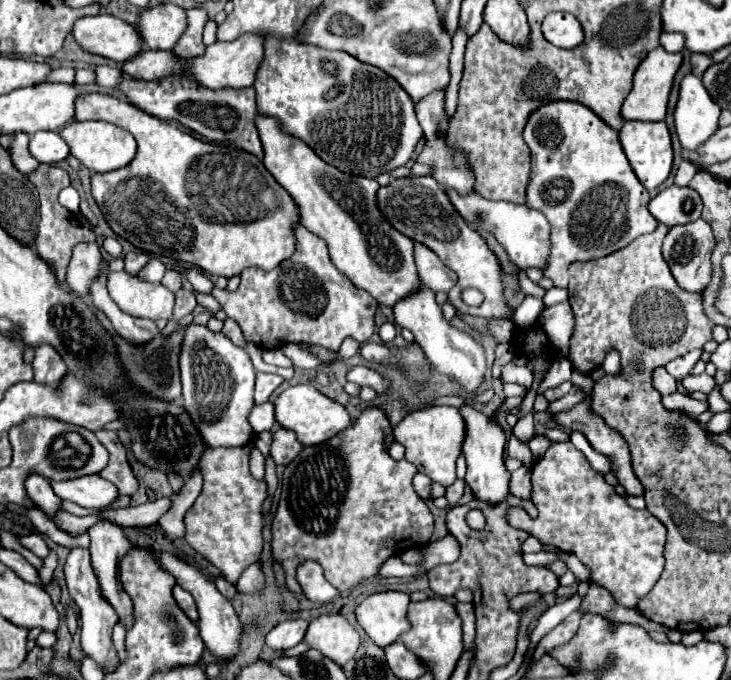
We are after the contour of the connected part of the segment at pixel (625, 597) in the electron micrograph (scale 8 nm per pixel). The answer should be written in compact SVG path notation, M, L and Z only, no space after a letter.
M569 440L551 442L549 450L535 462L531 470L531 484L533 484L531 502L539 510L539 516L532 519L524 509L515 507L508 512L509 524L533 534L541 544L551 544L561 548L563 552L575 554L589 568L593 584L607 588L617 604L625 608L637 608L637 602L655 586L655 582L663 572L665 526L649 510L631 508L625 502L625 498L619 496L611 484L605 482L603 474L591 468L583 452L579 452Z

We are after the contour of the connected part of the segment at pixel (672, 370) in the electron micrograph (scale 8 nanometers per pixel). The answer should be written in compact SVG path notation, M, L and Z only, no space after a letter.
M689 352L687 356L671 360L671 364L667 364L665 368L675 380L683 380L683 378L691 376L691 370L699 362L699 358L701 358L701 352Z

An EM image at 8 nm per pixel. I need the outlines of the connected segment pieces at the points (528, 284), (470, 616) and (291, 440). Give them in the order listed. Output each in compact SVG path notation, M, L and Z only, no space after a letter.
M523 269L519 270L519 284L521 286L521 289L523 292L525 292L526 295L532 295L537 296L538 298L543 298L546 291L545 289L541 288L536 283L532 282L526 275L525 271Z
M457 604L457 612L463 620L463 642L465 642L465 648L473 646L475 644L475 610L473 610L473 604Z
M277 430L273 434L273 444L271 444L271 458L275 460L275 464L289 464L299 452L303 450L303 444L297 442L295 432L291 430Z

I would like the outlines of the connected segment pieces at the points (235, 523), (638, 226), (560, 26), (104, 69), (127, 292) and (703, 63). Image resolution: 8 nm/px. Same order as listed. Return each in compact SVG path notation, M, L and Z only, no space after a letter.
M249 444L243 448L213 448L199 460L203 490L185 514L185 540L233 584L241 572L253 564L263 546L263 502L267 500L265 480L255 480L249 472Z
M555 100L555 102L547 102L545 106L539 106L535 112L531 112L527 124L525 124L525 130L523 130L523 138L531 150L531 182L527 186L527 206L529 208L535 208L539 212L543 212L551 224L551 252L549 252L549 260L547 260L547 268L545 272L567 272L569 264L575 262L575 260L593 260L593 258L601 258L601 256L607 256L611 252L617 252L619 248L625 248L627 244L631 244L637 236L641 234L647 234L647 232L653 232L657 228L657 220L649 214L647 210L647 204L651 200L647 188L643 188L643 184L639 184L637 176L631 172L631 166L627 164L627 158L625 158L625 152L619 144L619 132L609 128L595 112L591 112L587 106L583 106L581 102L571 102L571 100Z
M552 12L541 26L545 38L561 48L575 48L583 40L583 30L579 20L570 13Z
M107 64L95 68L95 84L103 86L103 88L115 88L119 82L121 82L121 70L119 68L111 68Z
M123 270L109 274L107 288L117 306L123 308L123 312L129 312L131 316L167 320L173 314L175 294L161 284L141 280Z
M693 54L691 64L693 64L693 72L695 72L697 76L701 76L701 74L713 64L713 58L711 58L709 54Z

